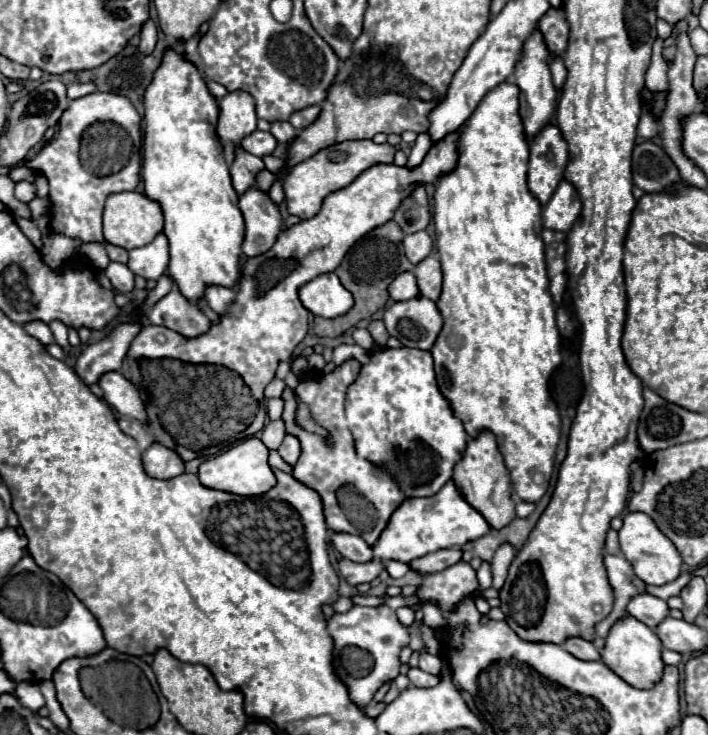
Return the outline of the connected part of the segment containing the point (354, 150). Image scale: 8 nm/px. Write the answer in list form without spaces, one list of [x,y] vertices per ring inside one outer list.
[[[363,139],[363,141],[343,141],[343,143],[337,143],[337,145],[321,149],[313,157],[309,157],[303,163],[295,165],[289,171],[289,175],[283,179],[283,191],[285,191],[287,211],[291,215],[301,217],[301,219],[309,219],[309,217],[317,215],[323,199],[329,193],[347,187],[365,169],[369,169],[373,165],[381,165],[381,163],[391,165],[393,163],[393,155],[395,155],[395,147],[391,147],[387,143],[377,145],[377,143],[369,141],[369,139]]]

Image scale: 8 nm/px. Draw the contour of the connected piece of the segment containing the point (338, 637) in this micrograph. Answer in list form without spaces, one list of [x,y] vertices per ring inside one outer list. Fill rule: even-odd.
[[[355,605],[347,613],[335,613],[327,621],[327,631],[333,637],[335,655],[341,649],[351,647],[351,645],[359,647],[359,649],[363,649],[371,655],[371,657],[357,657],[357,675],[347,675],[345,671],[337,670],[338,676],[349,689],[351,703],[355,703],[357,707],[369,705],[375,691],[383,683],[393,681],[399,675],[399,665],[401,665],[399,653],[409,643],[407,629],[399,623],[395,611],[389,609],[387,605],[379,605],[379,607],[359,607],[359,605]],[[365,667],[367,667],[367,673],[365,673]]]

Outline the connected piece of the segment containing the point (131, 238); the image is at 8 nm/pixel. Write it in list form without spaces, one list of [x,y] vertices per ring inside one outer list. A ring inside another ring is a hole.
[[[137,191],[129,193],[115,193],[107,197],[105,211],[103,211],[103,235],[109,243],[119,245],[123,249],[143,247],[155,239],[157,233],[163,231],[163,213],[157,201],[149,199],[147,195],[141,195]]]

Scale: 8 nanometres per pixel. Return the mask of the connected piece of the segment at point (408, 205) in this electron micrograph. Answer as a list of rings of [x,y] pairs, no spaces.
[[[417,185],[413,193],[401,201],[401,205],[397,207],[393,215],[393,221],[403,229],[403,233],[423,231],[429,225],[431,221],[429,199],[427,199],[423,185]]]

